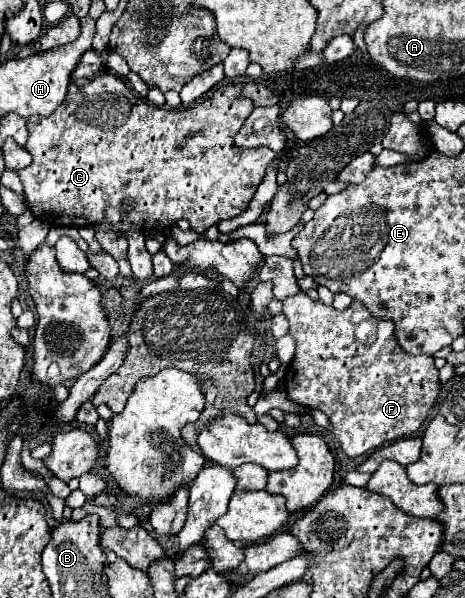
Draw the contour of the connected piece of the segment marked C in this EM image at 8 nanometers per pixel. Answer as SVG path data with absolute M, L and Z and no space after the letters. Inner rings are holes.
M103 73L81 87L71 83L67 99L49 117L27 119L29 141L25 149L31 153L33 163L19 171L27 207L35 219L49 227L97 225L103 221L105 209L113 205L123 215L121 231L129 227L141 231L165 229L179 219L187 219L199 235L221 219L237 217L249 207L257 185L265 177L267 165L277 157L267 147L239 149L233 145L233 137L253 111L253 103L241 95L241 87L241 83L223 83L211 99L205 97L193 103L193 107L167 111L141 99L125 81L111 73ZM123 197L135 201L127 215L121 209Z

